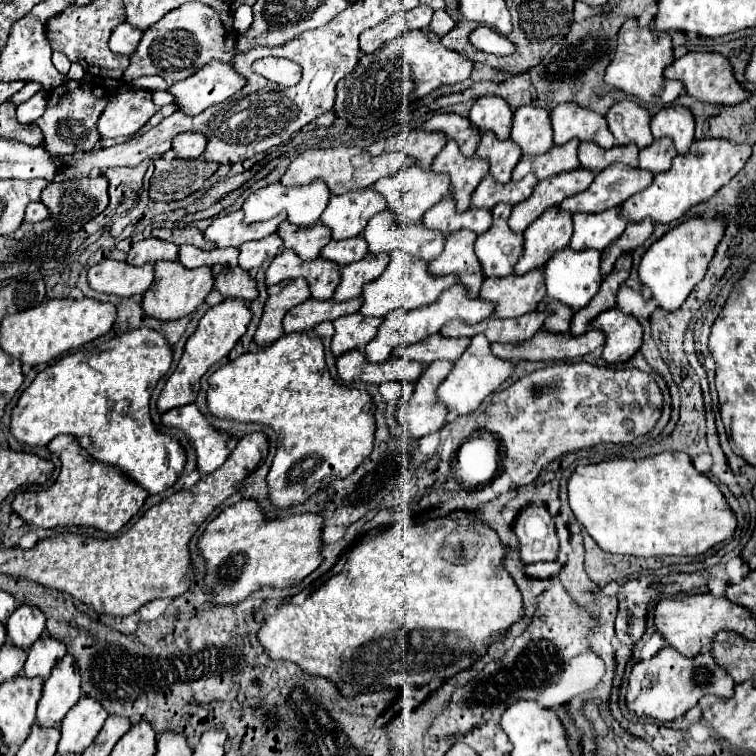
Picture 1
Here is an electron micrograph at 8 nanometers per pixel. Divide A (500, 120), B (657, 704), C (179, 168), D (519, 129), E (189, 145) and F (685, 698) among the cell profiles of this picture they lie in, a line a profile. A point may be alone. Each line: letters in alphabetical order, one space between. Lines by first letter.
A
B F
C
D
E

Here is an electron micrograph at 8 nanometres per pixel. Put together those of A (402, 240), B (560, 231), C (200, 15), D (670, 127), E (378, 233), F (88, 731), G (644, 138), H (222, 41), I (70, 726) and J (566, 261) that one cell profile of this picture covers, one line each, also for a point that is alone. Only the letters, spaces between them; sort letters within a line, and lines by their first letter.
A E
B
C H
D
F I
G
J

